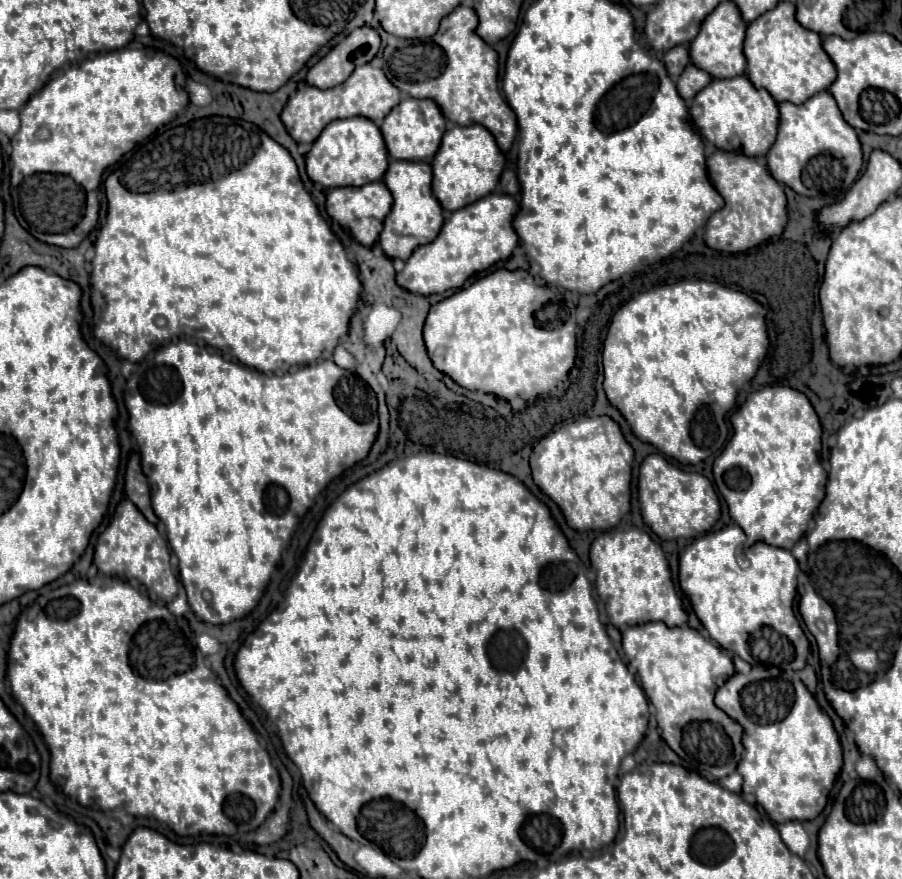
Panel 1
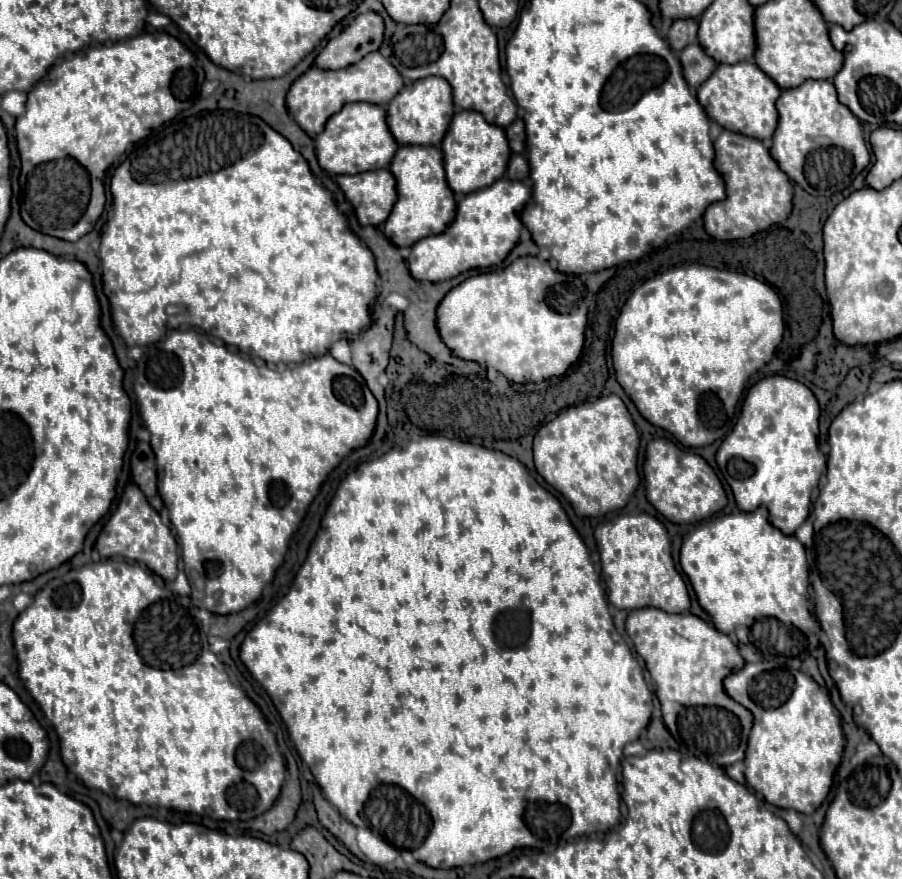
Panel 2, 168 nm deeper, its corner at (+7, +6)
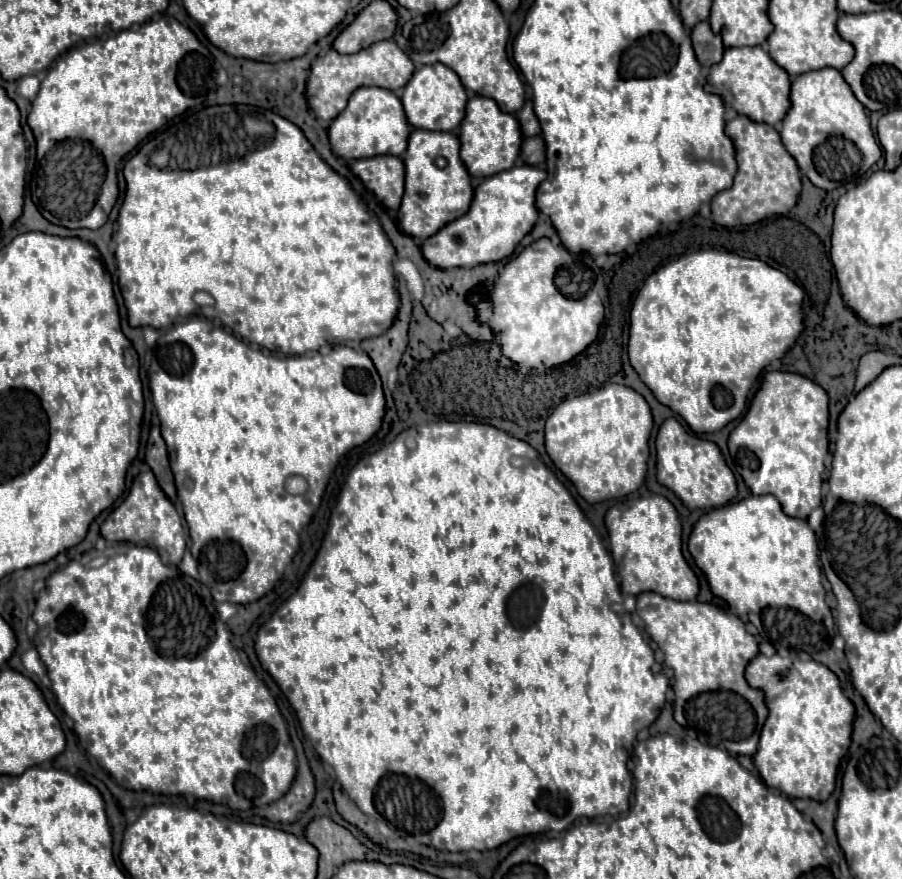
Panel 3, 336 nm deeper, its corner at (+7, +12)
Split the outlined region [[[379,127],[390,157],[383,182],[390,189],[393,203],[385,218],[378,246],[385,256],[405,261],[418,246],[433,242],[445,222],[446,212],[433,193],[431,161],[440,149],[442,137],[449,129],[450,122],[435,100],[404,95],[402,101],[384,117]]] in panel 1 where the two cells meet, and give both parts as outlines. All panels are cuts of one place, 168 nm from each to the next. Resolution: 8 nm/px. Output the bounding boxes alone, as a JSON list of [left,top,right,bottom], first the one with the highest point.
[[379,95,450,163],[378,159,446,261]]

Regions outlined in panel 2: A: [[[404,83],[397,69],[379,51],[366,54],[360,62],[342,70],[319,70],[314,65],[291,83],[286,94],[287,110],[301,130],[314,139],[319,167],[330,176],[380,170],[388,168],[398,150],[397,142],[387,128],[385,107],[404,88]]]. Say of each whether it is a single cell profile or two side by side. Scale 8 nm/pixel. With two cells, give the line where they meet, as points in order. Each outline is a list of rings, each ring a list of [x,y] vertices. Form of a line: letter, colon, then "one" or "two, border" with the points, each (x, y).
A: two, border (384, 108), (366, 101), (348, 102), (326, 120), (322, 130), (313, 138)

